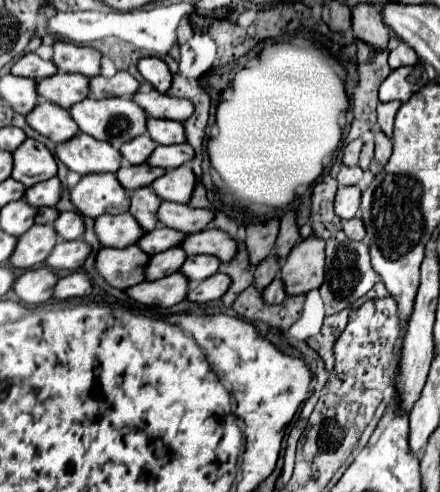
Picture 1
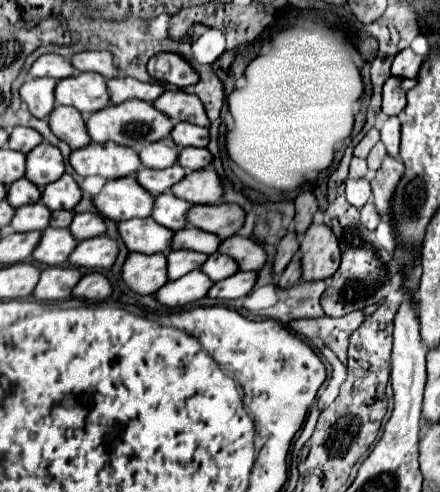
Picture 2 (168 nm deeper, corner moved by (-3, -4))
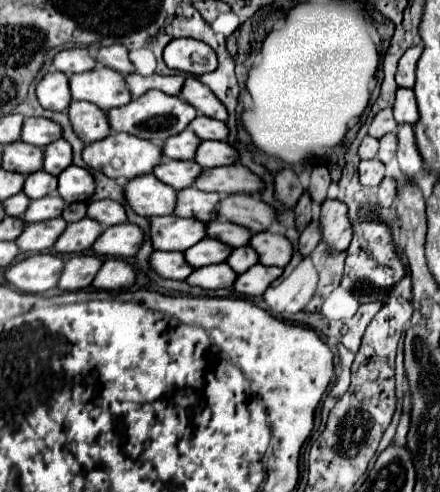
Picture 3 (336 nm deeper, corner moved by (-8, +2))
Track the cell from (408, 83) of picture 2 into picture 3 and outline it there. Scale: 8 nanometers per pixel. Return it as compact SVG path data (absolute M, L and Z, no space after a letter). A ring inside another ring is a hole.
M398 88L396 92L396 102L394 102L394 118L398 124L416 124L420 114L418 114L418 106L416 106L416 98L412 90L404 90Z

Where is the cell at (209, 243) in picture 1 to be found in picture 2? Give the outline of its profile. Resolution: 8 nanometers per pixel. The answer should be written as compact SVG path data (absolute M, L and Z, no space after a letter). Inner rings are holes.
M237 234L221 240L219 252L231 256L239 264L239 270L259 270L267 258L259 244L255 244L251 238L243 238Z

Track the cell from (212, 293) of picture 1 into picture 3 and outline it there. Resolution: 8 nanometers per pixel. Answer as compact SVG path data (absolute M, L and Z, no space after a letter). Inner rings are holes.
M256 264L250 270L246 270L244 274L238 276L234 290L246 296L262 296L266 292L266 288L282 274L282 268L270 268L270 266L262 266Z

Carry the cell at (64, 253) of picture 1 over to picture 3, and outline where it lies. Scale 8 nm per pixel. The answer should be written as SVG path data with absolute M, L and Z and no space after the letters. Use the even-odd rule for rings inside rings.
M124 222L104 230L94 242L92 250L104 258L130 258L136 256L144 242L144 232L138 224Z

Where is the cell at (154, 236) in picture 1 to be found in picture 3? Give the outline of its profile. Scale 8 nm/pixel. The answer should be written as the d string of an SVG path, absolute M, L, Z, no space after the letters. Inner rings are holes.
M212 220L208 222L208 238L216 238L232 248L240 248L240 246L248 246L252 232L228 220Z

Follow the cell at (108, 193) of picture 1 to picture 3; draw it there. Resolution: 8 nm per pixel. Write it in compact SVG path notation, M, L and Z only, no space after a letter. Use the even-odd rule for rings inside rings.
M144 174L140 178L130 180L124 192L126 192L126 202L140 216L166 216L166 214L172 214L176 208L176 190L160 182L154 174Z

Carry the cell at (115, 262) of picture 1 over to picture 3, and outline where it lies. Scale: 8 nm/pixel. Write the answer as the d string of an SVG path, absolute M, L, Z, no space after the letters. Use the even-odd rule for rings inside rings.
M154 252L150 264L162 278L172 280L186 280L194 272L194 268L186 262L184 252Z

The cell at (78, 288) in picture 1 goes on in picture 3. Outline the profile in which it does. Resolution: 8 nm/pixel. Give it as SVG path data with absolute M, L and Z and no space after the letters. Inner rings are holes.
M110 258L104 262L92 284L102 290L126 290L134 282L136 282L134 266L120 258Z

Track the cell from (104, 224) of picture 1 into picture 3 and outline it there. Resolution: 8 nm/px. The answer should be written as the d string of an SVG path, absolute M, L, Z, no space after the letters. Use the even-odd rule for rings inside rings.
M156 216L150 218L150 238L156 250L188 250L202 238L206 238L206 224L196 218L180 216Z

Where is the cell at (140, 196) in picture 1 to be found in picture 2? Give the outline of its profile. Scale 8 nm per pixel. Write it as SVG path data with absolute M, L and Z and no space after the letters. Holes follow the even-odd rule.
M165 192L165 194L155 196L155 206L153 206L151 218L169 230L181 230L187 226L187 222L185 222L187 208L191 208L191 204L183 202L181 198L173 196L171 192Z

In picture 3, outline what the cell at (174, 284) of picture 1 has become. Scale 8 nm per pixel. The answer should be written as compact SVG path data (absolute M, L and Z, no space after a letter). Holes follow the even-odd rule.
M212 264L212 266L196 268L188 276L188 282L192 286L214 290L214 288L232 288L236 278L238 278L238 274L228 264Z

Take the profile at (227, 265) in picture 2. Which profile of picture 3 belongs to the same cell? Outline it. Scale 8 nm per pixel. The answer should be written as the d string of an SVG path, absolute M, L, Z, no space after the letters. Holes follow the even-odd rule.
M242 246L242 248L234 248L234 252L228 258L228 264L232 266L232 270L236 270L238 274L242 274L244 270L248 270L250 266L258 264L258 252L252 246Z

